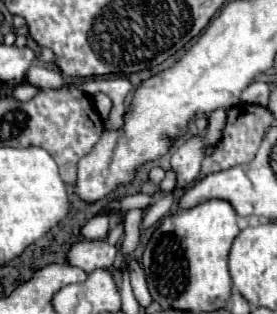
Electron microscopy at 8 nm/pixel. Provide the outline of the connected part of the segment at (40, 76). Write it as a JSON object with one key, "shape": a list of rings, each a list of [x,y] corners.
{"shape":[[[35,64],[27,76],[25,76],[25,84],[33,84],[33,86],[41,86],[41,88],[51,88],[51,90],[61,90],[61,86],[69,86],[71,82],[57,70],[49,70],[45,66]]]}

